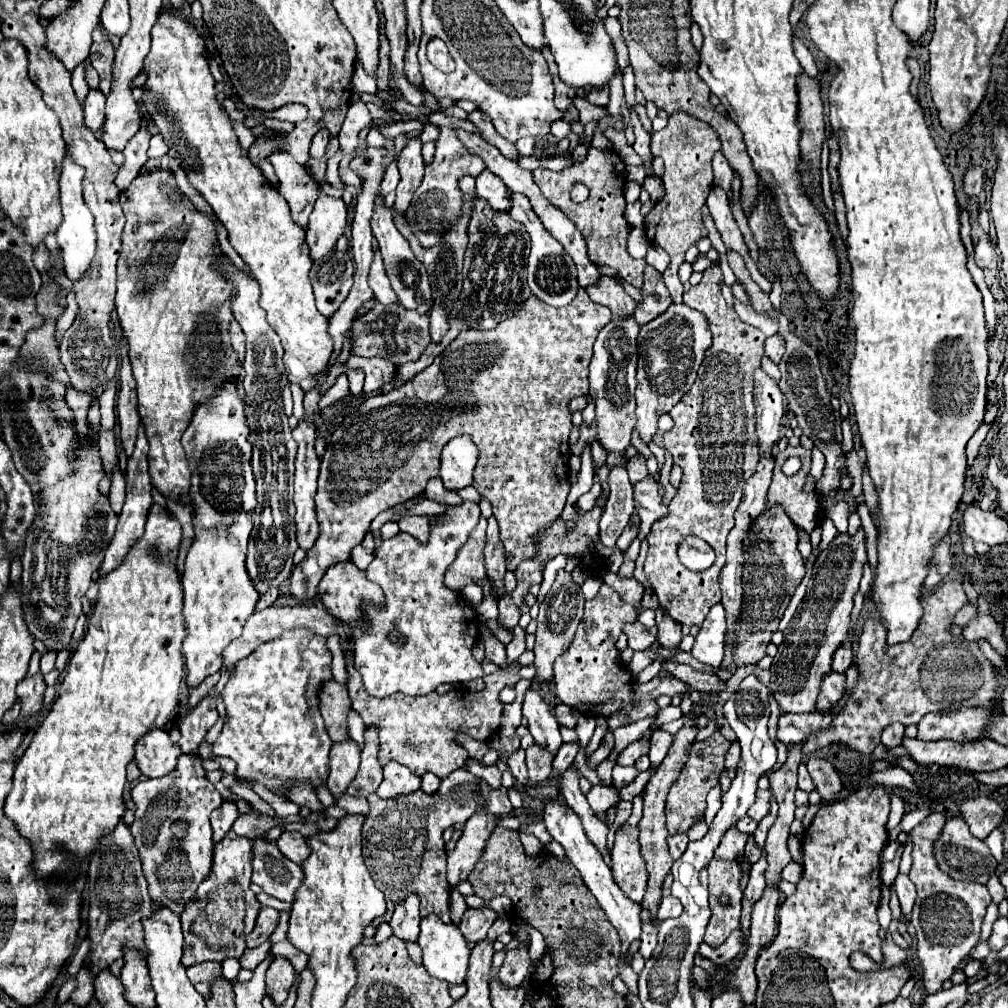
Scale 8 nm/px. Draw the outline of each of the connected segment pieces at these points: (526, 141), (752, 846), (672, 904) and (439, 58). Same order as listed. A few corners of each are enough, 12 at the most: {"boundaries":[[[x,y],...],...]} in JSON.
{"boundaries":[[[533,137],[521,138],[515,146],[522,156],[534,155]],[[748,835],[745,856],[751,864],[761,857],[761,851],[752,835]],[[665,896],[657,920],[681,916],[683,908],[675,896]],[[441,38],[427,44],[427,58],[435,68],[455,68]]]}

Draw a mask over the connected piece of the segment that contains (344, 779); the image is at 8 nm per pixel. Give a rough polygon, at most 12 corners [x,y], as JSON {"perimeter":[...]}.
{"perimeter":[[351,738],[333,744],[327,786],[345,794],[359,768],[359,744]]}

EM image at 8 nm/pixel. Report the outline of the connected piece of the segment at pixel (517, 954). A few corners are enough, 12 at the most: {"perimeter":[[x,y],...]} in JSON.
{"perimeter":[[529,946],[507,952],[499,980],[521,986],[529,976]]}

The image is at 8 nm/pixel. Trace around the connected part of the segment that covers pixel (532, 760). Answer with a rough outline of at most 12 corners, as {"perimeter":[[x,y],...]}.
{"perimeter":[[539,744],[525,750],[531,784],[551,778],[551,752]]}

